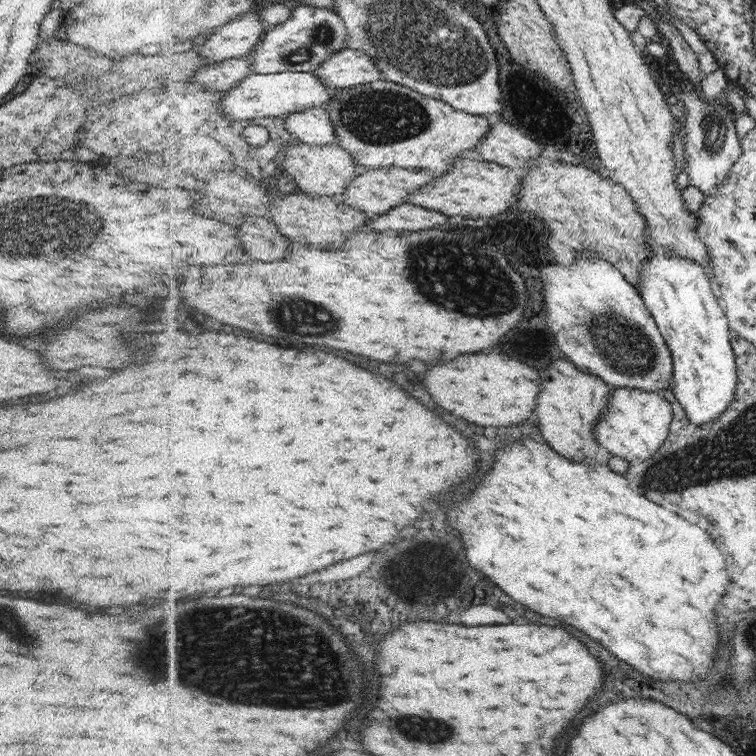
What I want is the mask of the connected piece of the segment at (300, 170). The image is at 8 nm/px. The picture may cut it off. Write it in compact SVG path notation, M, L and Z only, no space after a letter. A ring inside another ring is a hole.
M304 142L290 145L286 149L286 155L282 159L282 168L287 175L293 176L298 184L298 191L337 199L348 189L348 185L367 169L362 167L358 158L350 150L338 144L311 145Z

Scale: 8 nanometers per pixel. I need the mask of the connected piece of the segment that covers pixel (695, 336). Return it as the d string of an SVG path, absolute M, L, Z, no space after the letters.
M650 242L650 260L644 264L641 280L636 288L645 305L666 338L673 354L672 392L685 409L690 421L696 425L709 424L726 412L737 398L737 360L730 340L729 322L725 309L718 306L720 298L714 296L712 280L708 280L703 266L670 253L668 247Z

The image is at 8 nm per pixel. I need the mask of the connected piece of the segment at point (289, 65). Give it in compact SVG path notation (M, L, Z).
M300 5L294 6L293 13L292 19L272 25L272 28L266 31L266 37L262 37L262 41L258 43L258 48L248 56L254 60L254 73L314 72L324 61L330 61L330 57L334 57L334 54L350 45L349 25L332 9Z

